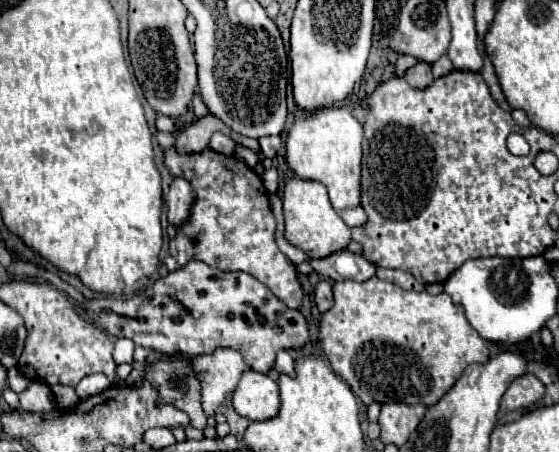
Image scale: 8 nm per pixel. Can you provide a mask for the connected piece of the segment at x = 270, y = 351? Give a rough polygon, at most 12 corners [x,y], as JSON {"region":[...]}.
{"region":[[191,260],[85,314],[165,356],[249,352],[267,374],[309,324],[247,272]]}

